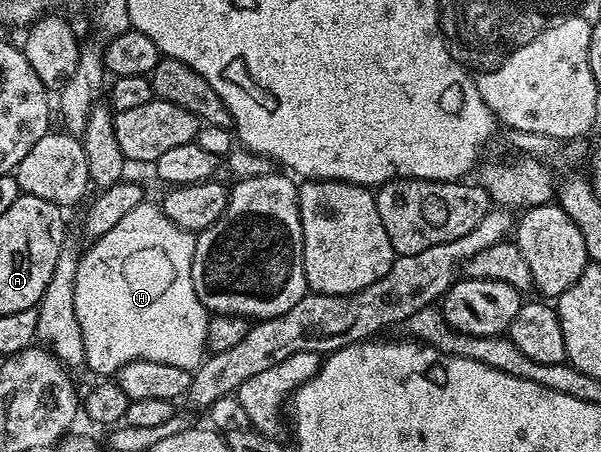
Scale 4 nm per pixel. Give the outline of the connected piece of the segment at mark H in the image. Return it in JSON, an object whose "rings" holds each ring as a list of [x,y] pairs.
{"rings":[[[143,204],[132,208],[116,228],[104,232],[104,236],[93,239],[88,249],[78,260],[78,271],[76,272],[76,320],[80,322],[80,332],[84,338],[84,352],[86,353],[85,369],[90,369],[94,376],[114,376],[124,364],[128,364],[131,358],[143,358],[144,360],[160,360],[160,364],[176,364],[176,368],[184,368],[191,372],[198,369],[202,359],[207,357],[206,337],[208,336],[208,320],[210,314],[206,305],[196,296],[196,288],[192,284],[192,260],[194,259],[195,235],[188,230],[181,230],[157,205],[149,206]]]}

